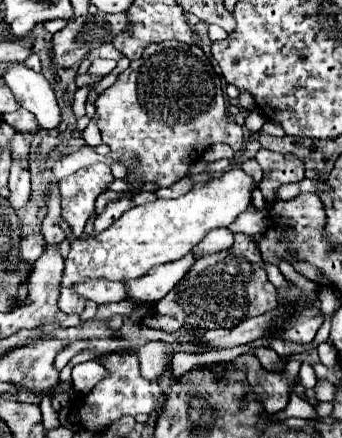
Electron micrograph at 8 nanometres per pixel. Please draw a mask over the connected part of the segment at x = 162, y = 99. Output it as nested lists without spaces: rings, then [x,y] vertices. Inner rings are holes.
[[[168,40],[162,44],[150,44],[140,60],[130,62],[130,66],[118,74],[112,88],[96,100],[96,126],[102,134],[102,142],[110,144],[112,150],[126,148],[134,150],[140,156],[140,166],[128,174],[128,182],[156,182],[158,186],[172,186],[180,178],[186,176],[190,164],[202,158],[208,146],[224,142],[234,148],[234,152],[242,150],[244,144],[244,128],[226,118],[226,98],[222,92],[220,76],[212,68],[206,54],[200,46],[182,44],[178,40]]]

